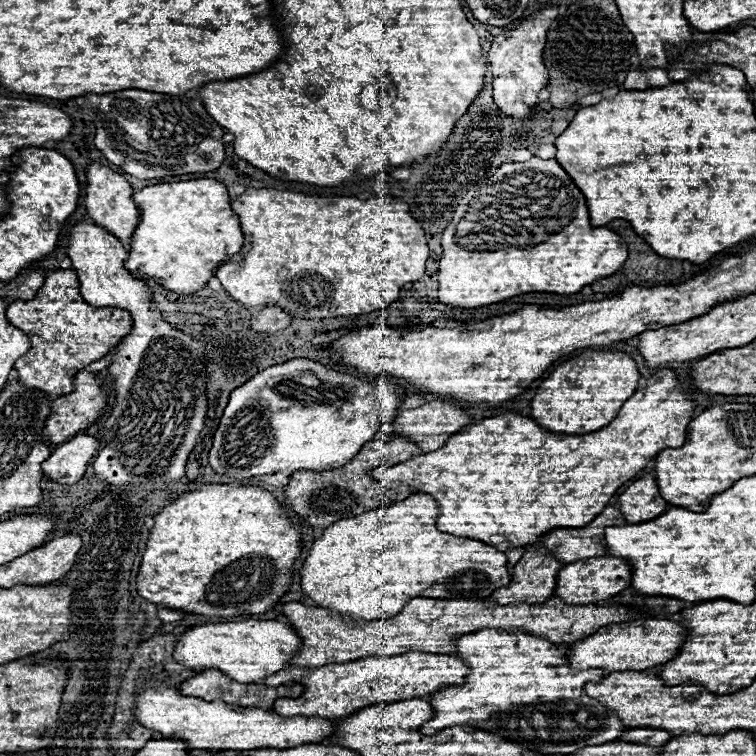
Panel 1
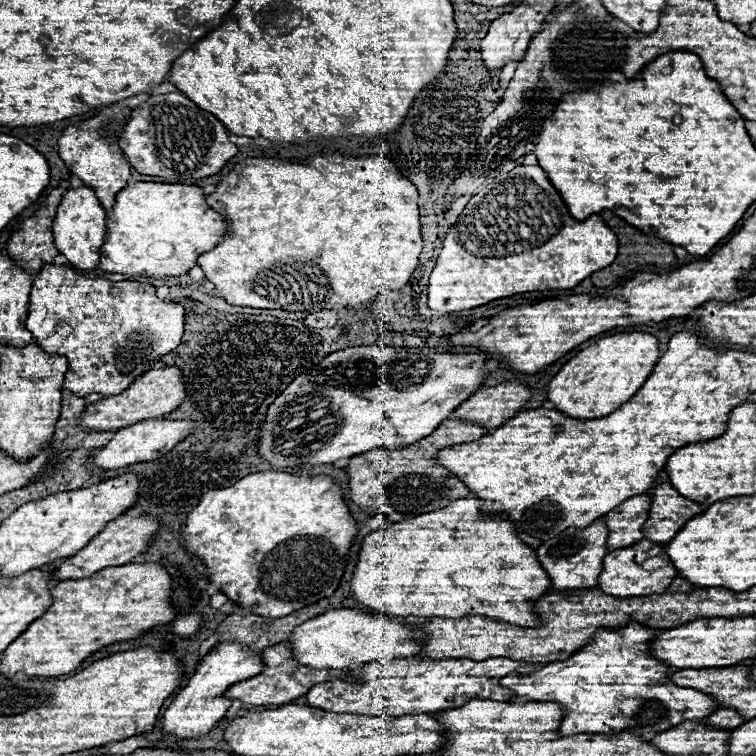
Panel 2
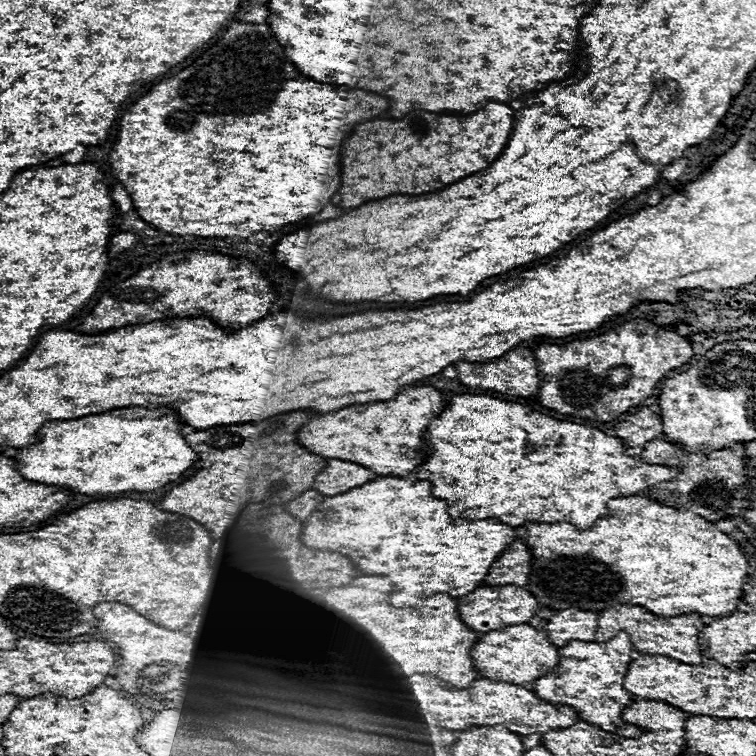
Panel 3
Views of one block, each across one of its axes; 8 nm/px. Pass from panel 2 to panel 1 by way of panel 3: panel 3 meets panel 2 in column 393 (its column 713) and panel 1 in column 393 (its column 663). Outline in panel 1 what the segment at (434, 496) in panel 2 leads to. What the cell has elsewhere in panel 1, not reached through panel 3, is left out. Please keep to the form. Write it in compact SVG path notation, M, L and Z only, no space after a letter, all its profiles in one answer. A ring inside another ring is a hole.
M396 436L392 440L380 440L380 442L372 440L372 442L364 444L362 450L342 468L322 470L322 472L296 470L284 488L286 504L292 508L292 512L296 516L302 518L302 522L310 524L312 528L322 528L322 530L332 526L336 520L350 518L350 516L370 512L370 510L378 510L382 506L392 506L392 504L408 498L414 492L406 484L390 484L388 488L382 488L370 476L370 472L374 472L380 466L394 466L400 462L406 462L420 452L422 450L404 436Z

